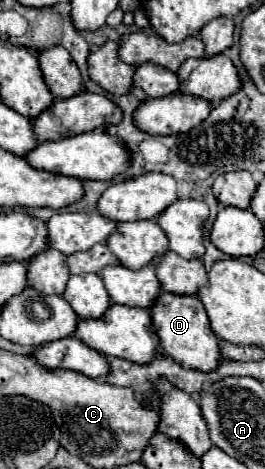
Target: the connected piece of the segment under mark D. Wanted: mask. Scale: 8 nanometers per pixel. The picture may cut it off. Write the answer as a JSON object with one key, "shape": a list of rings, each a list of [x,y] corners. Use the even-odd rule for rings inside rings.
{"shape":[[[163,292],[159,296],[159,302],[151,308],[153,326],[161,338],[161,348],[183,368],[199,370],[199,372],[215,372],[221,364],[221,348],[219,340],[211,330],[207,312],[203,302],[197,296],[175,296]]]}

